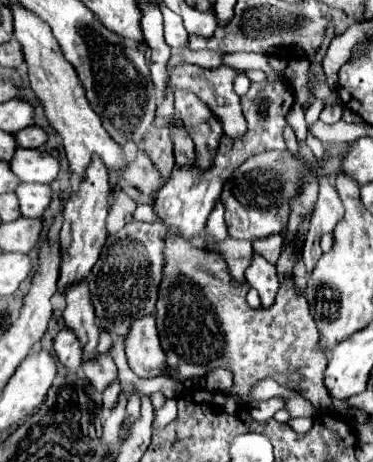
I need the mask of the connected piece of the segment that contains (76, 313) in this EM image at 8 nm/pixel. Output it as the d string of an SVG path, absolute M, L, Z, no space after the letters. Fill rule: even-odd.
M87 281L69 287L65 293L65 301L67 301L67 307L63 311L65 327L71 329L81 341L85 359L95 359L97 343L99 343L99 329L95 325L95 313L91 307Z

